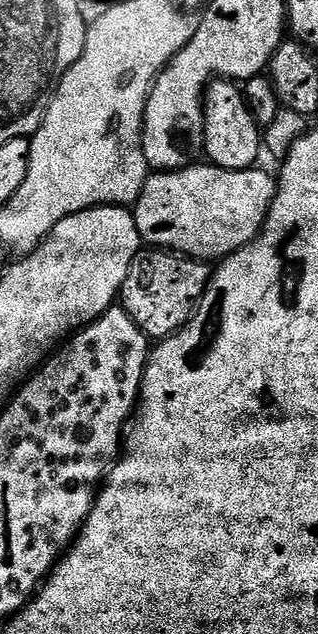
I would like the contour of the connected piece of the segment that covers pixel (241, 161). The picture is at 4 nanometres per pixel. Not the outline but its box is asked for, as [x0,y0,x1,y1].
[203,80,261,170]

